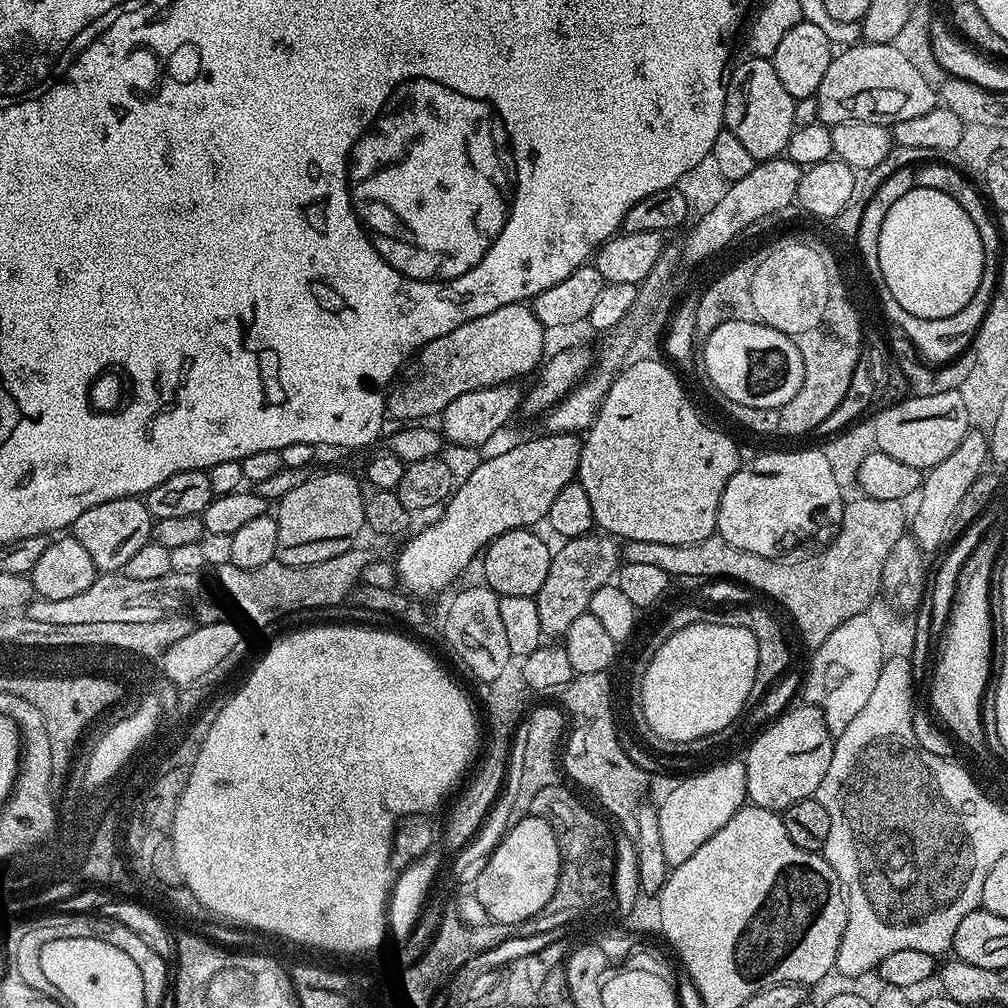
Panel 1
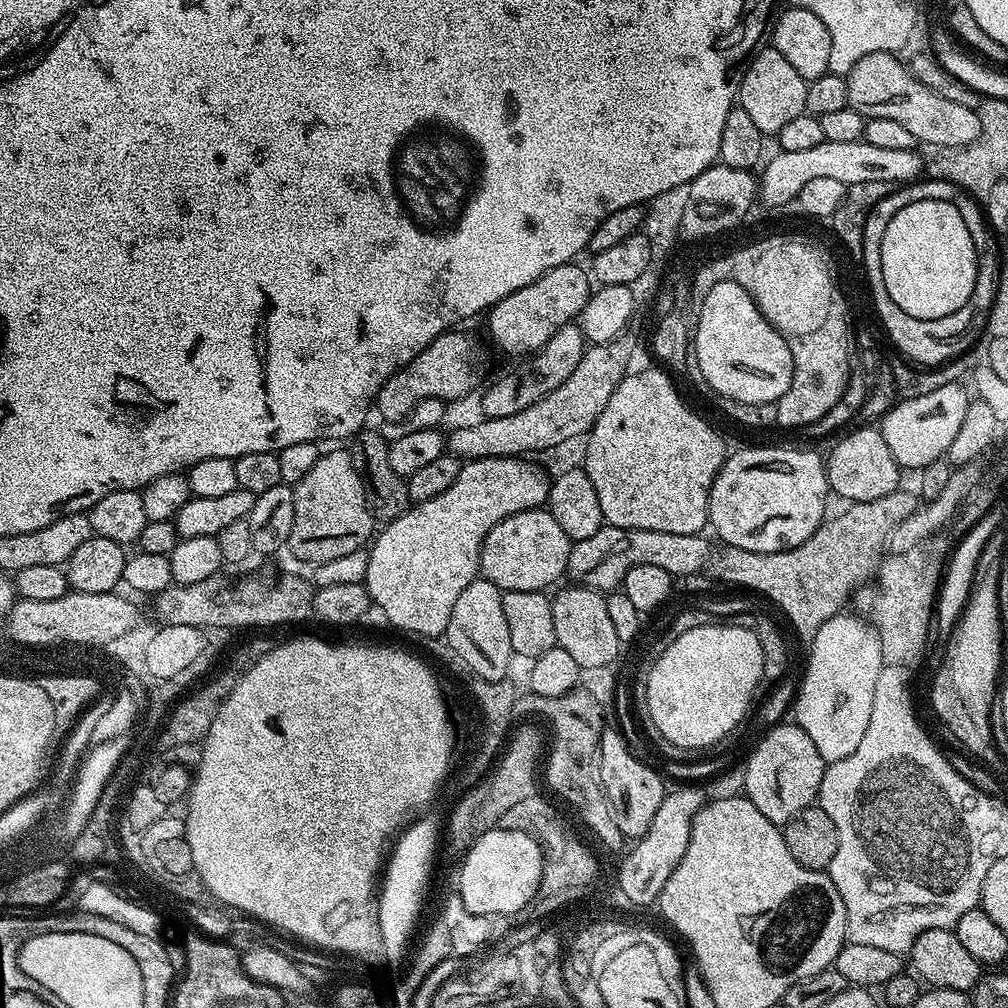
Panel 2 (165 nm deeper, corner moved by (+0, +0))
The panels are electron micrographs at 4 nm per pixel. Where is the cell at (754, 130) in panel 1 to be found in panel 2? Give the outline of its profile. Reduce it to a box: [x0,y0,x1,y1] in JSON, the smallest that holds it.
[738,46,808,134]

